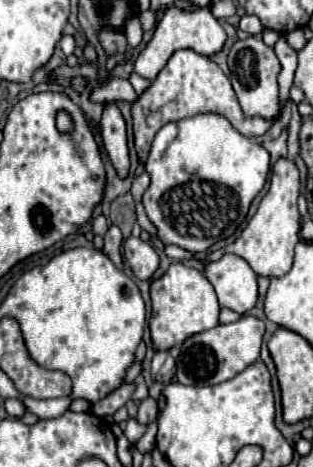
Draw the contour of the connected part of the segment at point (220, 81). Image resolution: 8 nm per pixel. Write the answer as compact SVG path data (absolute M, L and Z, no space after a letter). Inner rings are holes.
M180 49L176 53L172 53L172 57L168 59L166 67L158 73L156 81L132 103L132 119L134 119L134 145L136 145L136 151L138 151L138 159L144 163L146 157L148 157L148 151L150 151L150 135L154 139L154 135L158 133L158 129L168 123L168 121L178 121L178 119L184 119L184 117L192 117L192 115L198 115L198 113L218 113L218 115L224 115L232 127L236 131L240 131L244 137L256 137L256 135L264 135L274 123L272 119L262 119L262 117L246 117L240 109L240 103L234 95L234 89L230 85L230 79L222 73L222 69L208 57L192 51L192 49Z

